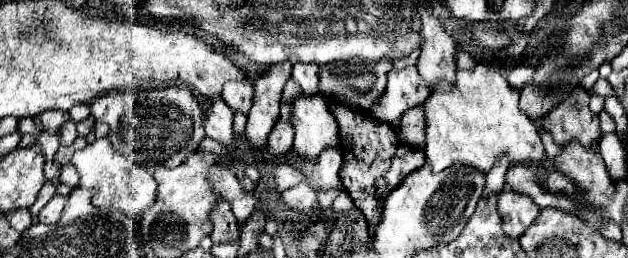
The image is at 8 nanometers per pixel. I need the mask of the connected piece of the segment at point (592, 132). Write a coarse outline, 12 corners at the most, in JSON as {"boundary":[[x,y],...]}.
{"boundary":[[573,88],[539,118],[559,146],[577,138],[591,146],[601,138],[589,110],[589,92]]}

